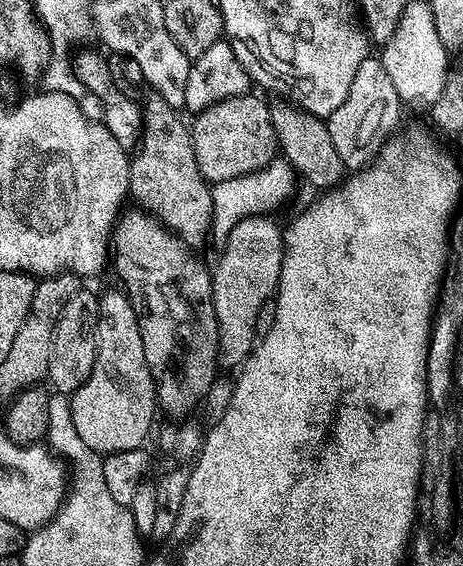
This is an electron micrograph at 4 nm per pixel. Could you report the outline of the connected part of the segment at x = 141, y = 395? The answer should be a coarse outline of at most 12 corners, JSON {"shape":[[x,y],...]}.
{"shape":[[124,290],[97,300],[94,365],[68,396],[102,457],[144,448],[157,386]]}

